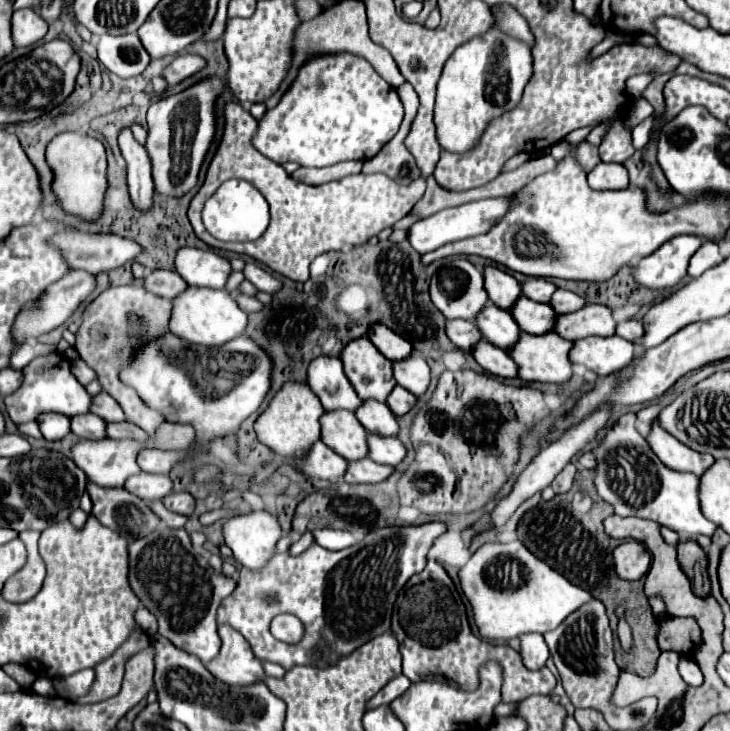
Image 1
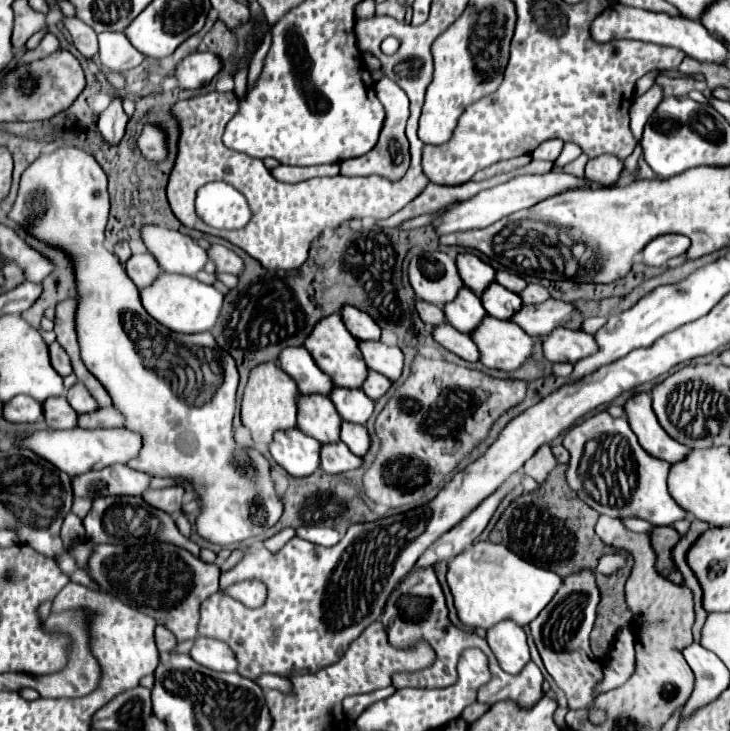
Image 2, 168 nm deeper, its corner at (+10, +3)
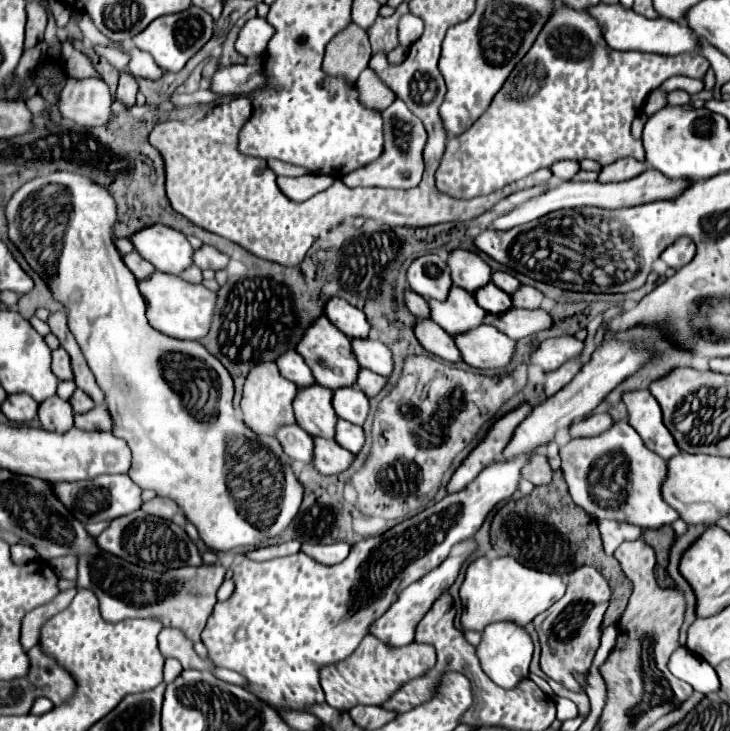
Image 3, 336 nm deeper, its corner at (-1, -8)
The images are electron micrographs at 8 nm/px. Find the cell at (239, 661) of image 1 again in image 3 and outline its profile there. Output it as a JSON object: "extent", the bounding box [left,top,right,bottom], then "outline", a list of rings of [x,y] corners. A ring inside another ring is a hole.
{"extent":[158,629,216,671],"outline":[[[162,629],[162,633],[158,635],[158,641],[160,641],[162,655],[178,659],[184,665],[184,669],[200,669],[200,671],[216,669],[210,657],[202,659],[196,655],[196,651],[192,649],[192,641],[188,641],[184,633],[178,629]]]}

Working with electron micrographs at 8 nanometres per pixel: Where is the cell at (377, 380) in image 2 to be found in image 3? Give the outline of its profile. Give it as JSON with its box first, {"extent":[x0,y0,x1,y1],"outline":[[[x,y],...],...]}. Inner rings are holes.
{"extent":[358,369,386,397],"outline":[[[360,369],[358,385],[366,393],[366,397],[376,397],[386,387],[386,379],[372,373],[372,371],[368,371],[368,369]]]}

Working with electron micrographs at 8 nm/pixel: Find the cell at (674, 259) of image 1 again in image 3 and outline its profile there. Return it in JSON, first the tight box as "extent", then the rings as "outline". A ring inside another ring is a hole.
{"extent":[660,237,696,269],"outline":[[[682,237],[678,239],[674,245],[670,245],[662,255],[660,259],[668,265],[668,267],[674,267],[674,269],[680,269],[684,267],[686,263],[690,263],[690,259],[696,255],[696,245],[692,239],[688,237]]]}

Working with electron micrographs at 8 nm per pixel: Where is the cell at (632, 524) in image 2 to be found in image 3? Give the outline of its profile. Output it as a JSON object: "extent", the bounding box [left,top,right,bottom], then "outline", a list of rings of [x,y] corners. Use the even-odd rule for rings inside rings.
{"extent":[598,521,642,555],"outline":[[[598,521],[598,527],[600,527],[600,535],[602,535],[604,549],[608,555],[612,555],[620,543],[642,537],[642,529],[628,523],[624,525],[616,521]]]}

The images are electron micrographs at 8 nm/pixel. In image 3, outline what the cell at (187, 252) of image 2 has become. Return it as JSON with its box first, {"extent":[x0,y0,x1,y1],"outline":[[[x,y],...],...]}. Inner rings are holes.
{"extent":[130,225,192,275],"outline":[[[166,225],[146,227],[132,235],[130,241],[134,249],[162,273],[180,275],[192,265],[192,245],[180,231]]]}

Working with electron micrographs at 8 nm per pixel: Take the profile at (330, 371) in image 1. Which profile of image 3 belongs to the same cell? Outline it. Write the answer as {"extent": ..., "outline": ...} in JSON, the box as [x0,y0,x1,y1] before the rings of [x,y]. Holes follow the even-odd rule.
{"extent":[276,351,316,387],"outline":[[[286,351],[284,355],[280,355],[280,359],[276,359],[276,365],[280,369],[280,373],[292,381],[296,387],[312,387],[316,385],[316,379],[312,375],[312,371],[308,369],[308,365],[304,363],[302,355],[296,351]]]}

